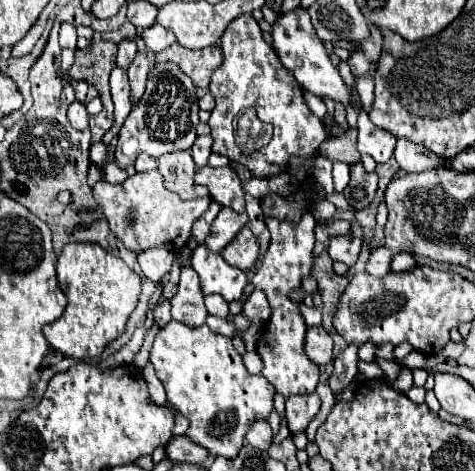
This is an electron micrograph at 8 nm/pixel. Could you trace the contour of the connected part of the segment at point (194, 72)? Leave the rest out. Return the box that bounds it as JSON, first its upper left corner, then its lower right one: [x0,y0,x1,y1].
[156,42,222,88]

